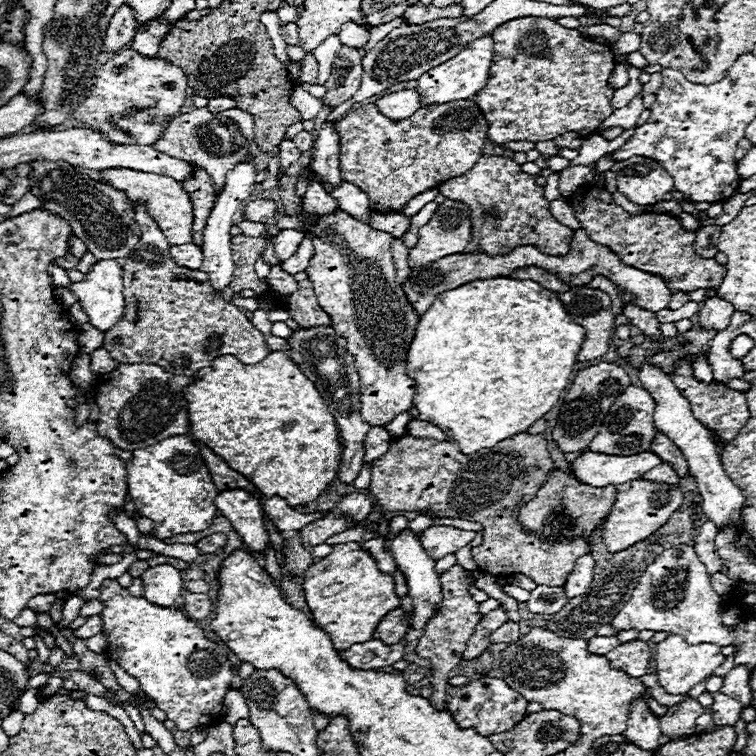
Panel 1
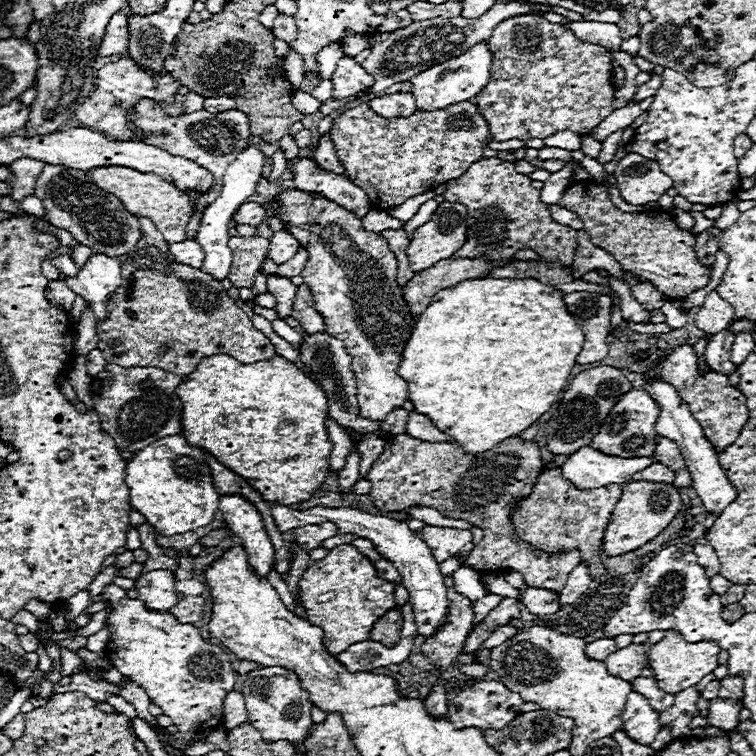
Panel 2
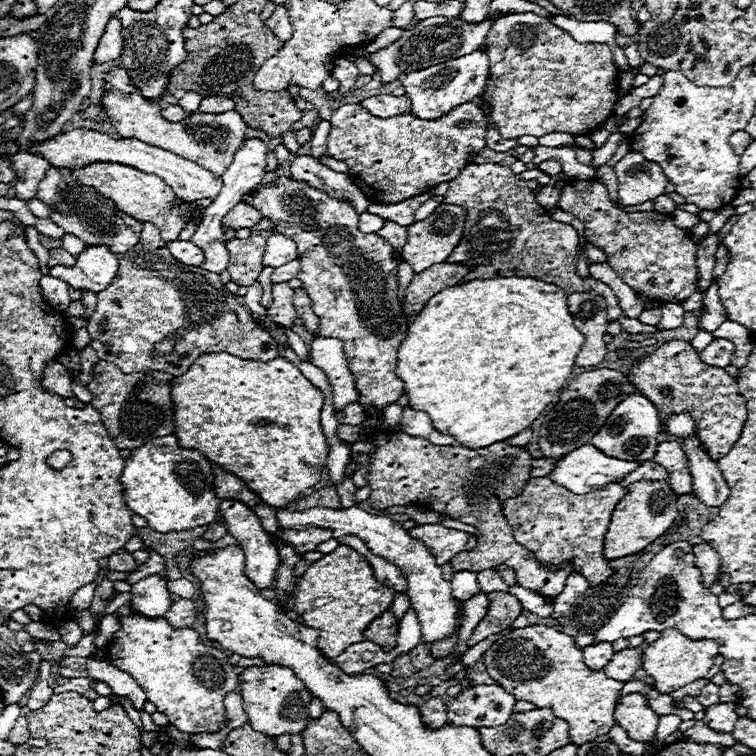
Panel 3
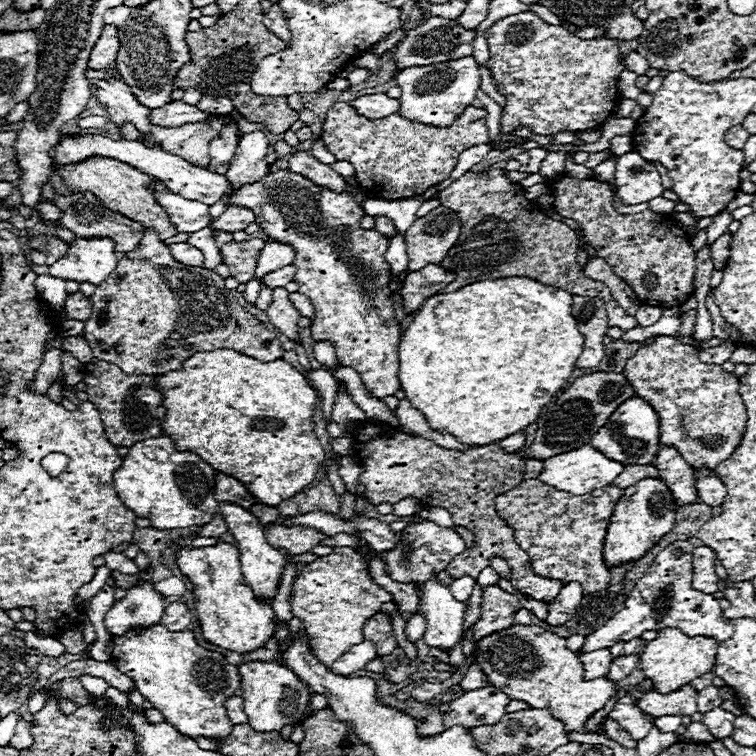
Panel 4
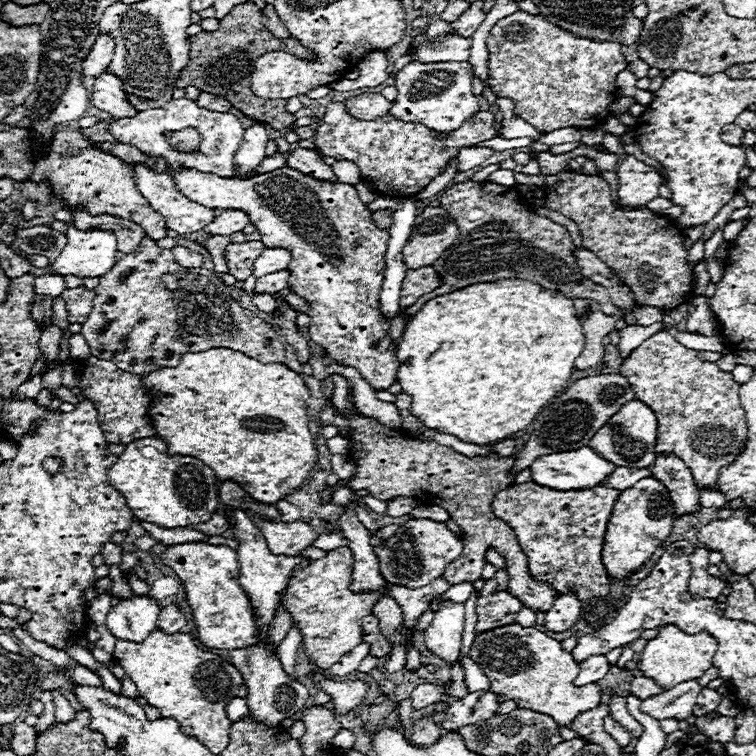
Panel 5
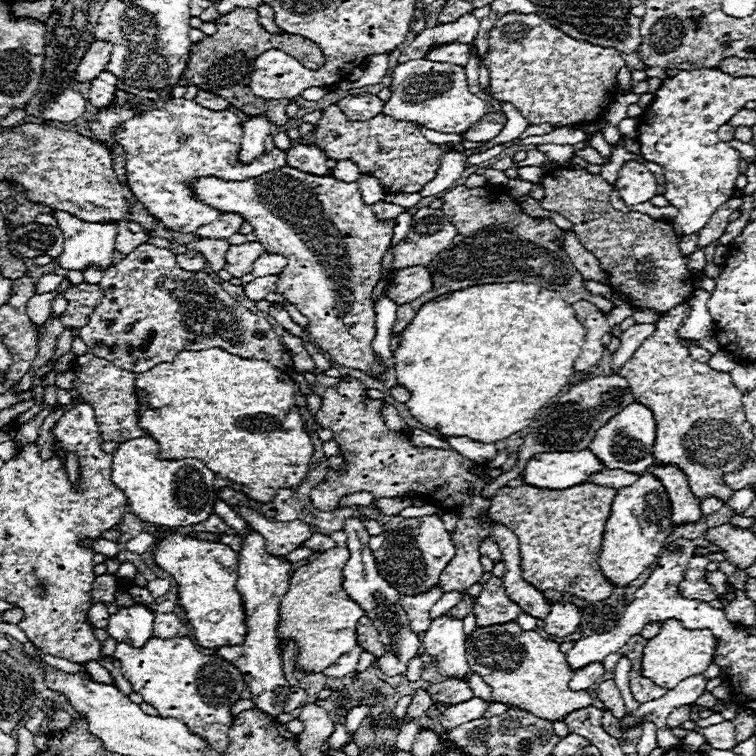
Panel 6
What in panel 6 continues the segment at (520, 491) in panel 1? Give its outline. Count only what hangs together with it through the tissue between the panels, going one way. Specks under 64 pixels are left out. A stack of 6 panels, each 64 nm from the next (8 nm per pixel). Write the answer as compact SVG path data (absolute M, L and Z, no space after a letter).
M346 376L338 386L328 388L326 396L322 398L320 410L316 412L316 422L322 428L334 430L334 440L340 444L340 450L342 450L340 454L346 460L346 474L338 476L338 480L334 482L322 482L320 486L312 488L310 496L316 508L338 508L338 500L344 494L352 494L352 492L370 492L374 498L426 496L428 502L436 506L442 504L446 510L452 510L458 514L458 526L452 532L458 552L452 558L452 564L448 564L448 568L444 568L440 576L438 584L442 586L442 590L450 592L450 590L470 588L472 582L476 582L476 576L472 574L472 570L478 560L478 544L484 538L492 538L500 546L502 560L506 566L504 588L508 596L512 596L512 600L516 600L516 604L520 604L520 608L530 616L544 618L550 612L552 604L548 602L542 590L534 588L522 578L522 558L520 558L520 548L514 532L500 522L482 522L482 516L488 514L490 498L482 498L482 490L488 484L488 480L478 476L478 472L490 476L490 482L492 482L502 474L502 468L490 470L472 460L466 460L454 450L414 446L404 434L396 434L386 426L380 414L382 404L384 404L382 400L364 398L364 386L350 376Z

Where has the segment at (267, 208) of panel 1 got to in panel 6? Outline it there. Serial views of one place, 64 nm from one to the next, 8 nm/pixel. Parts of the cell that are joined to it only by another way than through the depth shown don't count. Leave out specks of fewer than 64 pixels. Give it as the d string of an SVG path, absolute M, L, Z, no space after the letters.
M222 212L222 216L216 222L206 224L204 228L198 228L196 236L200 236L200 238L228 238L228 236L236 234L244 222L246 220L240 214Z

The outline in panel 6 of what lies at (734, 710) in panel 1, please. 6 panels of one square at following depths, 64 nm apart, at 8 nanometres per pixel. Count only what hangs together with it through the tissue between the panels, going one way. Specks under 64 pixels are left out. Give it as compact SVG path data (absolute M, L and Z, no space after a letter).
M724 720L720 724L708 726L708 728L700 728L696 726L696 730L706 738L706 742L716 748L716 750L730 750L734 748L738 742L734 740L734 724L730 720Z

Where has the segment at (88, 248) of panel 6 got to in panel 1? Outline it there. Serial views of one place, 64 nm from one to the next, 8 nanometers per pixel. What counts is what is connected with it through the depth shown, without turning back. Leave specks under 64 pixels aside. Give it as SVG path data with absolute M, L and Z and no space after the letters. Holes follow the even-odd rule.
M26 192L26 196L22 196L14 206L12 210L6 214L6 218L14 218L14 216L20 216L24 212L30 212L30 210L36 210L36 208L42 208L40 200L36 196L32 196L30 192ZM100 260L82 282L72 282L70 292L80 300L90 324L106 334L124 316L122 266L116 260Z

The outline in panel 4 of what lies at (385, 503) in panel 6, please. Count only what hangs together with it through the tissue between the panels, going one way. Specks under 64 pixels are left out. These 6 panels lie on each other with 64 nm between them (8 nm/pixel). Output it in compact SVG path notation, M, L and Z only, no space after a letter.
M406 498L398 504L394 504L394 514L396 516L412 516L420 510L420 502L416 498Z

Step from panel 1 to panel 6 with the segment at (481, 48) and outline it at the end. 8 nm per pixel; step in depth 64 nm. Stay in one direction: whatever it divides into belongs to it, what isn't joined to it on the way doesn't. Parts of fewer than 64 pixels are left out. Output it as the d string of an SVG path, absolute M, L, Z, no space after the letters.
M424 58L398 64L392 74L390 88L392 98L384 106L386 116L404 122L418 122L436 132L460 134L488 112L486 102L468 90L466 70L458 64L430 62Z

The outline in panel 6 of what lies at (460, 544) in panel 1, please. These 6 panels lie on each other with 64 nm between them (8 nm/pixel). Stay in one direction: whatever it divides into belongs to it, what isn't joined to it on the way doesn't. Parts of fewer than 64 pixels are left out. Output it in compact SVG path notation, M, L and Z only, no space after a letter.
M424 516L424 518L406 518L400 522L384 540L384 544L374 552L376 566L380 576L388 580L402 594L420 594L428 592L438 584L442 570L454 558L456 548L450 532L446 532L440 516Z

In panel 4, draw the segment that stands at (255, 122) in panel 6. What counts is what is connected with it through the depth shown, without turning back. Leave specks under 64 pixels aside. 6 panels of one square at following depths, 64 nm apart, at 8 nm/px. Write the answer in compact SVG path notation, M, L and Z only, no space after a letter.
M262 132L244 134L238 142L238 148L232 156L230 168L224 174L224 178L230 182L234 190L238 190L244 184L258 182L268 174L268 164L264 162L268 150L268 140Z

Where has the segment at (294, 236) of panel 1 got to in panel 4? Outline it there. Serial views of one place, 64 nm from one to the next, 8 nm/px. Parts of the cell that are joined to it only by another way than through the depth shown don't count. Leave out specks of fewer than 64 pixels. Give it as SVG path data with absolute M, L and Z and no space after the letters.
M268 240L264 246L264 252L260 254L260 260L256 264L256 276L260 278L276 268L282 268L284 264L292 264L294 256L296 256L296 252L290 244Z

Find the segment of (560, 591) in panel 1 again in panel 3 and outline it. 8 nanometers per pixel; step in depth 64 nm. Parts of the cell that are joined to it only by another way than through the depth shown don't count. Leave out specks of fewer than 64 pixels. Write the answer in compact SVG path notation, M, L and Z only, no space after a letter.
M510 586L510 594L516 596L516 598L522 602L524 610L528 610L528 612L532 612L532 614L536 614L536 616L546 618L546 616L550 616L552 610L554 610L552 598L546 598L546 596L542 596L542 594L538 594L538 592L532 592L532 590L528 590L528 588Z

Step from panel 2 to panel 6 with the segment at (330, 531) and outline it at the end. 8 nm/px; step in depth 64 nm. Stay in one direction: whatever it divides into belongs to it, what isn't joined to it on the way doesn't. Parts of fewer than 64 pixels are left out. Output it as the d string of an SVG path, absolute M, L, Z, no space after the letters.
M234 508L234 512L238 516L242 516L252 528L256 528L256 532L260 532L266 540L266 548L268 552L272 552L272 556L286 556L292 550L300 548L302 542L306 542L312 536L312 530L308 524L304 524L302 520L294 520L294 522L276 522L276 520L268 520L262 514L254 512L252 508Z

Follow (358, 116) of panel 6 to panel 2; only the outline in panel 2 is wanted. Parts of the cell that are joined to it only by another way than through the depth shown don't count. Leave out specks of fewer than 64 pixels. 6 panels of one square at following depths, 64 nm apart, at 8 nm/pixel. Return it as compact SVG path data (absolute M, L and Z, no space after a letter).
M398 92L398 94L388 94L380 96L368 102L376 114L384 118L402 118L410 116L416 112L416 98L412 92Z

